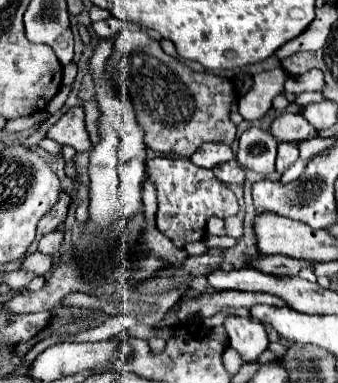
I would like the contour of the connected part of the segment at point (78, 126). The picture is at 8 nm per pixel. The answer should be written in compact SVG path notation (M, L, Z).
M72 107L68 113L64 113L46 133L48 139L54 139L62 145L70 145L76 151L88 151L92 147L88 139L88 131L84 127L84 111L82 107Z

